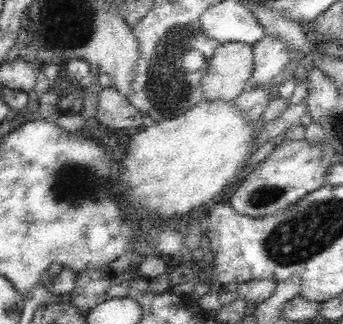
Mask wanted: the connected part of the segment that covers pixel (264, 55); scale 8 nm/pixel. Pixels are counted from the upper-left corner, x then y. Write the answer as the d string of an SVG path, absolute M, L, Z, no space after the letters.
M267 34L252 46L252 53L254 66L247 83L250 88L265 88L293 58L285 41Z

